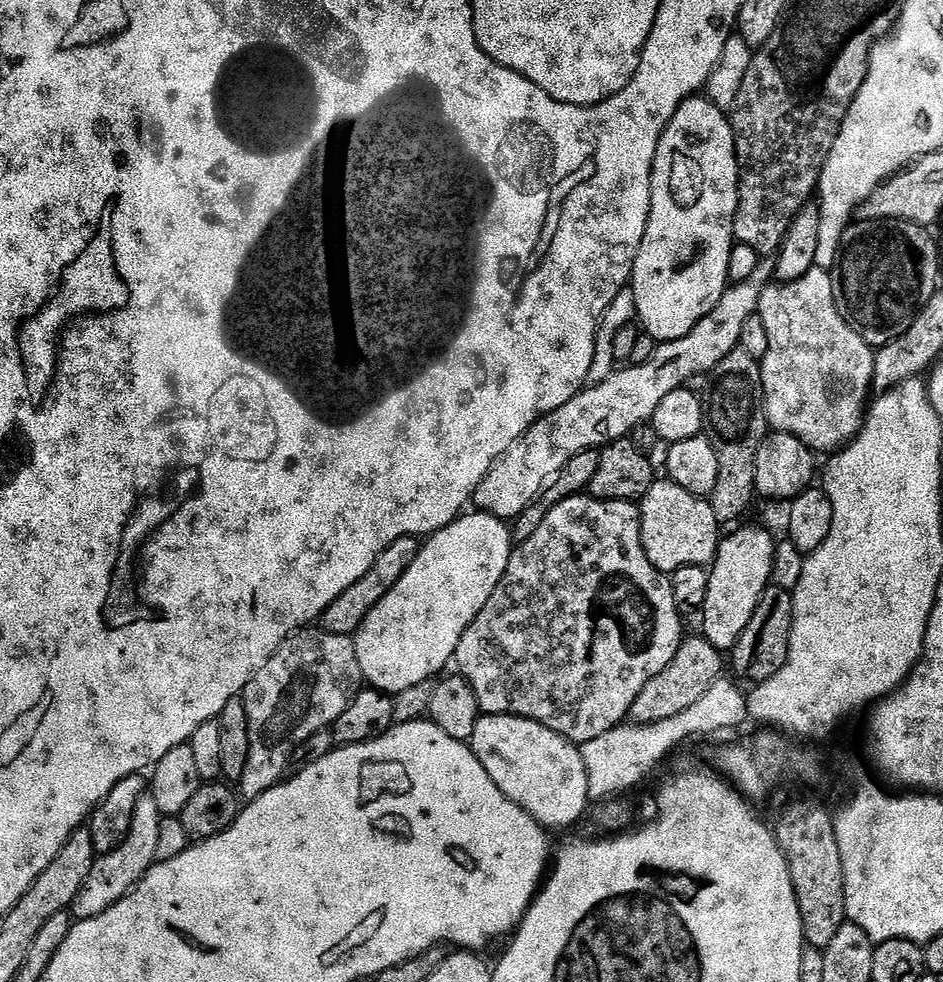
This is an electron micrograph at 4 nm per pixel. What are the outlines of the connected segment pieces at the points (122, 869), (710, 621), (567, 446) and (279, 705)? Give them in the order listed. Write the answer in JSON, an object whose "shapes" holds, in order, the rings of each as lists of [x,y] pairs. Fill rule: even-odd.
{"shapes":[[[[145,794],[138,806],[134,806],[134,822],[130,822],[130,834],[126,834],[126,838],[113,852],[97,855],[94,866],[90,866],[90,875],[86,877],[86,882],[82,882],[82,890],[78,890],[70,909],[73,921],[89,920],[98,918],[98,914],[106,914],[110,906],[126,898],[126,894],[130,894],[138,881],[151,870],[152,865],[157,863],[161,819],[158,804],[151,794]]],[[[740,528],[733,536],[725,535],[710,565],[708,589],[702,619],[702,635],[715,648],[731,650],[740,641],[754,610],[770,586],[777,541],[764,528]]],[[[764,258],[759,263],[757,268],[755,265],[749,271],[747,278],[733,283],[724,291],[718,306],[714,306],[714,310],[710,310],[710,314],[706,314],[706,318],[702,318],[690,334],[657,343],[654,354],[650,354],[644,364],[624,366],[628,368],[621,372],[620,369],[613,371],[606,382],[585,387],[577,396],[570,398],[566,406],[558,406],[558,410],[546,412],[535,420],[477,486],[475,507],[499,520],[515,521],[539,501],[540,493],[548,487],[552,477],[559,474],[562,466],[574,458],[574,454],[599,450],[605,444],[631,437],[631,432],[639,424],[647,425],[651,421],[654,410],[658,410],[658,406],[662,406],[662,401],[674,394],[674,390],[691,385],[695,376],[703,377],[712,372],[726,354],[741,347],[744,327],[751,316],[753,319],[757,315],[760,296],[773,283],[775,259]]],[[[301,630],[289,636],[244,687],[242,699],[248,715],[250,754],[238,782],[238,792],[245,801],[257,800],[281,783],[289,771],[294,750],[315,732],[331,729],[338,714],[361,691],[355,639],[323,630],[312,631]]]]}

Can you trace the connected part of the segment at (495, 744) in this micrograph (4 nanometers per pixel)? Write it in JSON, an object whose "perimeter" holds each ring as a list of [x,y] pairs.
{"perimeter":[[[481,715],[478,729],[480,765],[494,786],[549,830],[576,824],[590,807],[586,766],[579,747],[554,730],[521,716]]]}

